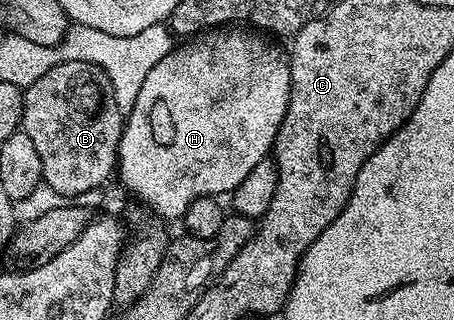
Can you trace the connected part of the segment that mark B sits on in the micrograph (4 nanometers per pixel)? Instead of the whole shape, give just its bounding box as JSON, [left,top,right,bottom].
[20,61,123,197]

